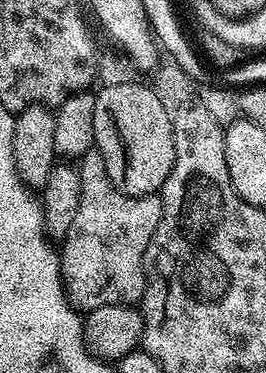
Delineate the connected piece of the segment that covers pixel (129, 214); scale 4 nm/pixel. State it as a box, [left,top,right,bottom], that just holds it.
[59,148,162,311]

